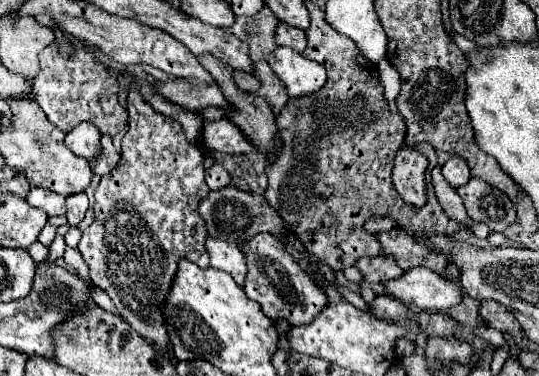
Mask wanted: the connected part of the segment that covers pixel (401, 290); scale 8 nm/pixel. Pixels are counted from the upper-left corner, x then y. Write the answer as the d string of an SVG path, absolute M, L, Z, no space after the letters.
M414 267L384 285L396 299L414 303L422 311L446 311L462 301L462 287L458 283L426 267Z

